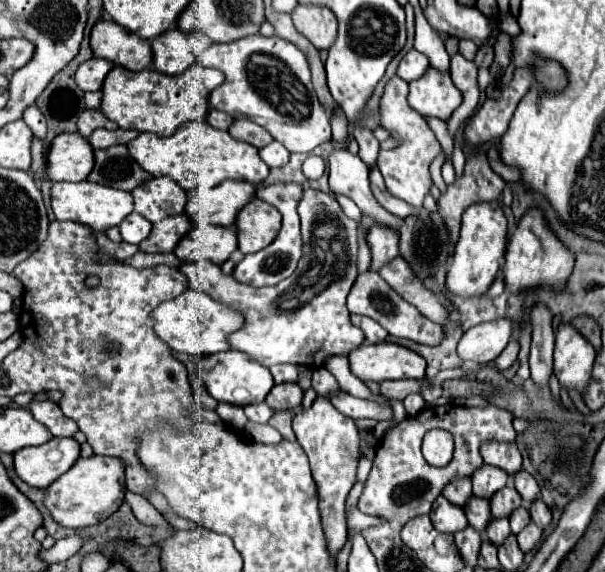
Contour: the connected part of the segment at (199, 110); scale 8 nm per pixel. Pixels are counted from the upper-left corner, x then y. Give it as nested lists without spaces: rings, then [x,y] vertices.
[[[193,64],[179,76],[163,76],[153,68],[143,72],[127,72],[125,68],[115,66],[103,84],[103,102],[101,112],[113,120],[119,128],[153,132],[159,138],[173,136],[175,130],[187,122],[205,118],[209,112],[209,94],[225,80],[223,72]]]

